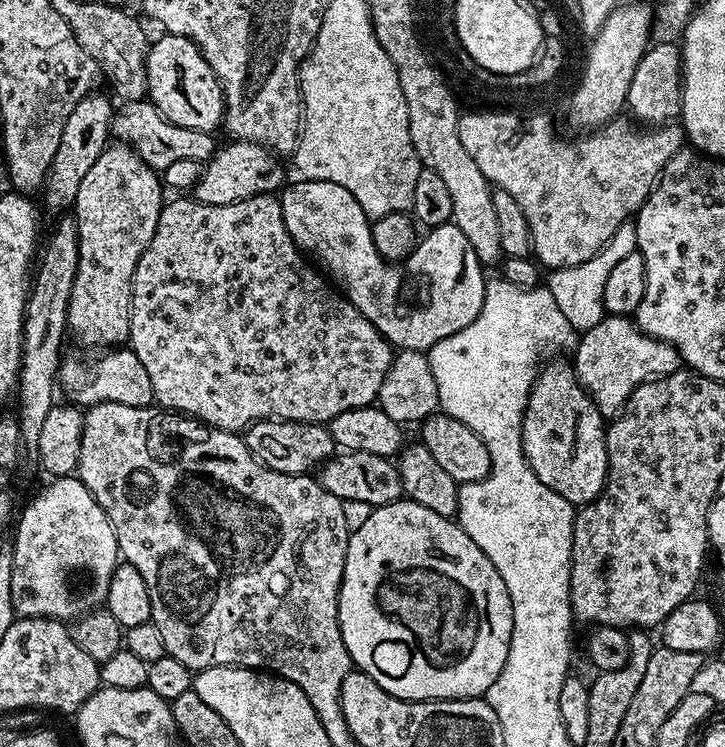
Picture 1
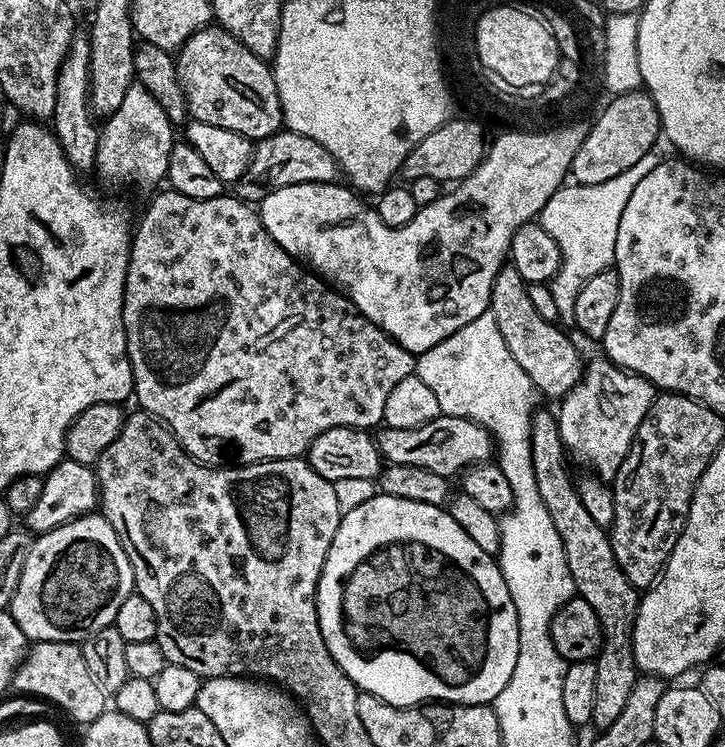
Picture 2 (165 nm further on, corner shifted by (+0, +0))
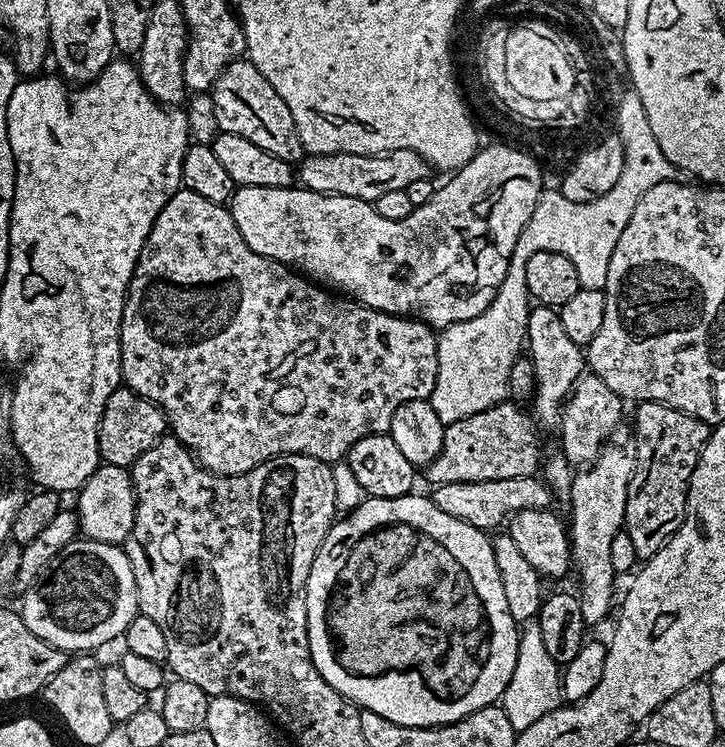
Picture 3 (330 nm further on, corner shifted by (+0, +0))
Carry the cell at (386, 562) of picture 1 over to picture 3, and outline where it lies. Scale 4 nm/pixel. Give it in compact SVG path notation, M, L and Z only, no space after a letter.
M416 495L366 498L355 510L341 515L333 523L310 566L308 586L304 590L308 615L308 645L318 674L357 708L382 714L382 718L390 718L390 722L398 722L398 726L436 728L439 724L453 724L478 710L495 705L503 697L510 682L510 674L514 674L520 633L510 610L506 610L506 594L502 594L502 578L498 578L498 562L494 562L489 533L458 518L450 518L450 514L442 514L442 510L438 510L438 506L434 506L434 502L427 495Z

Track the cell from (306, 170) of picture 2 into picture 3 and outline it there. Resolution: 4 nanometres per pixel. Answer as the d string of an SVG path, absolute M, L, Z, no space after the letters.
M394 150L381 156L363 156L362 154L308 154L298 164L299 187L309 188L311 192L321 192L327 196L345 196L359 200L373 201L382 198L382 194L402 190L410 182L427 180L430 165L414 150Z

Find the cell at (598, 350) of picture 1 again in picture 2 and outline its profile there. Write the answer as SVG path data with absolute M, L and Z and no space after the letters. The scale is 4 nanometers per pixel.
M599 359L589 364L587 361L580 381L559 401L556 421L569 457L581 460L589 473L611 482L634 442L642 418L656 401L658 389L645 376L627 372L613 360Z

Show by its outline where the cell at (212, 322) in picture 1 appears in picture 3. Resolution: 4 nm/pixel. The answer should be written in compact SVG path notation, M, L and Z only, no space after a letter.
M181 187L166 202L166 206L162 206L128 283L128 297L124 300L120 323L120 374L123 383L142 398L157 404L164 412L171 435L184 443L201 468L218 476L240 476L276 456L313 456L329 466L343 461L354 442L387 433L390 418L394 418L394 410L398 410L402 402L431 397L438 378L438 336L421 320L392 316L389 312L368 308L355 298L323 290L328 291L288 265L250 250L225 205L210 202L210 198L202 198L202 194L194 194L190 189Z

